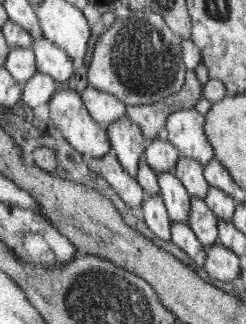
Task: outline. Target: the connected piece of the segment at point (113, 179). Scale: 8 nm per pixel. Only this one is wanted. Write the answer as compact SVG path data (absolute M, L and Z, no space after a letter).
M113 150L103 157L94 157L88 162L88 167L102 176L130 208L142 206L145 192L137 180L124 171Z

